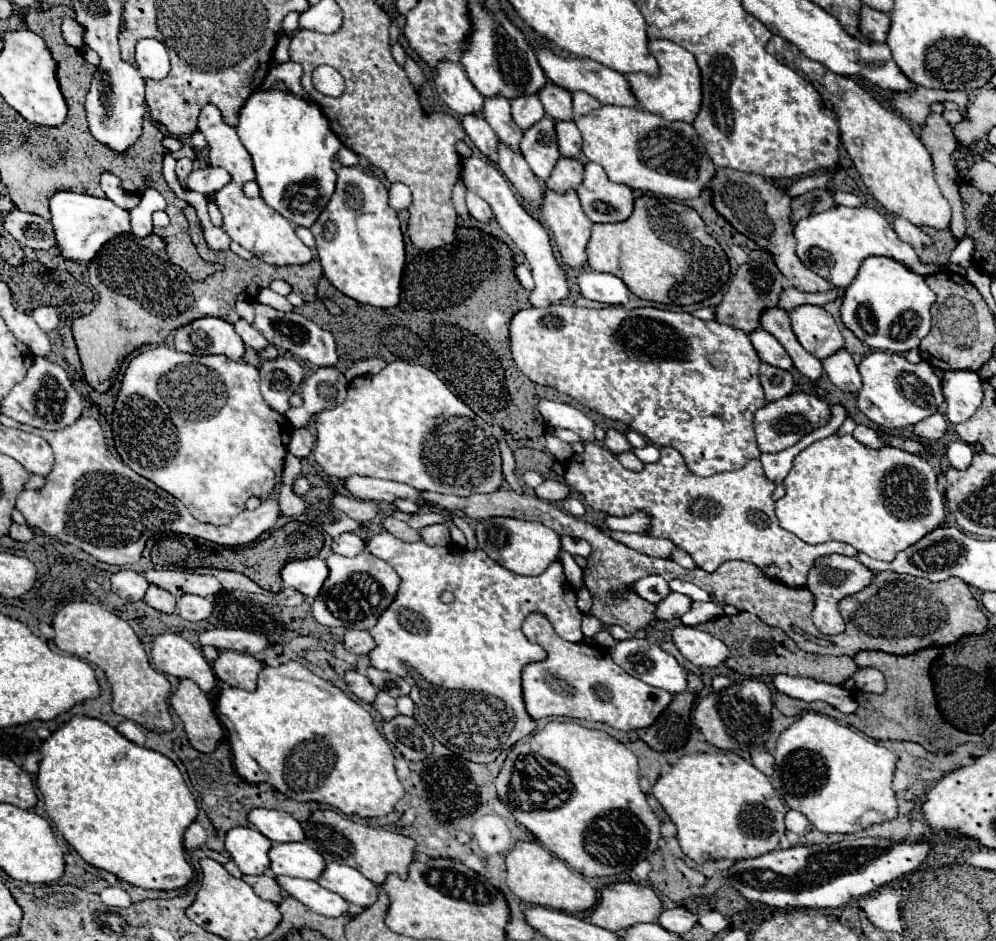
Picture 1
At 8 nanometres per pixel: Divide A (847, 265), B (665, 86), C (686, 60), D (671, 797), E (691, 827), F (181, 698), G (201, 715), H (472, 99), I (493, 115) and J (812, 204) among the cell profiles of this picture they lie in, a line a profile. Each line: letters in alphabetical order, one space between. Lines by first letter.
A
B C
D E
F G
H
I
J

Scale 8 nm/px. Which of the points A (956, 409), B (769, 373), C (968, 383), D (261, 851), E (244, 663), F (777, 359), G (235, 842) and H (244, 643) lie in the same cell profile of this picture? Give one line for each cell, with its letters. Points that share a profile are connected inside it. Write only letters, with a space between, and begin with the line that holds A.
A C
B
D G
E
F
H

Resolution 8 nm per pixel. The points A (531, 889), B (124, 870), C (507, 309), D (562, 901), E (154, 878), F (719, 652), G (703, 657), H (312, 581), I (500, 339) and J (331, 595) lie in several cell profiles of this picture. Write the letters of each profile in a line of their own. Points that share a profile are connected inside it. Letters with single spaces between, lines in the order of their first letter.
A D
B E
C I
F G
H
J

